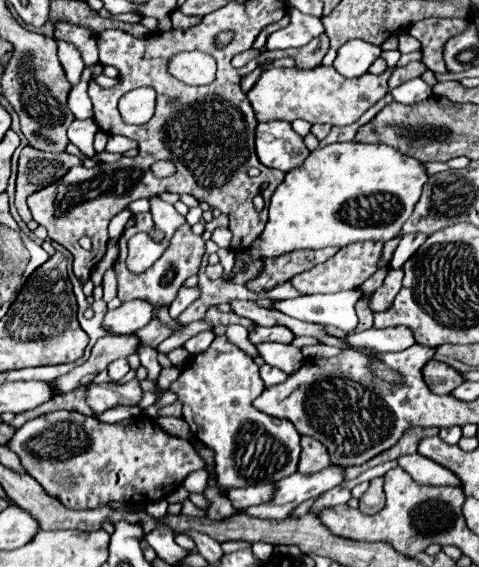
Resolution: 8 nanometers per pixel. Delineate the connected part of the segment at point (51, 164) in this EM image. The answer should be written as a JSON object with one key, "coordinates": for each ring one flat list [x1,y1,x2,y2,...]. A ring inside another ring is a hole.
{"coordinates":[[26,145,18,159,18,179,16,179,16,209,24,223,32,221,32,213,26,205,30,193,36,193,64,177,72,167,82,165,80,159,68,153,48,153,32,149]]}

